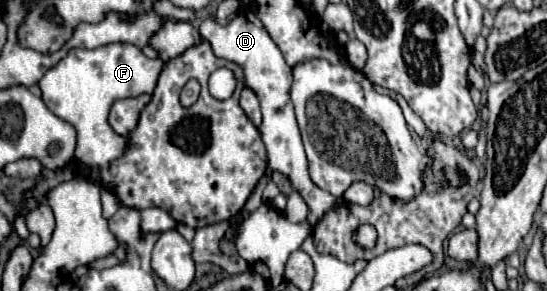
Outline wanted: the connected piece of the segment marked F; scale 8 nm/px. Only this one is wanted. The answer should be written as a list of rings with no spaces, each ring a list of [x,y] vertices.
[[[107,44],[95,50],[75,48],[57,66],[47,70],[39,80],[43,102],[55,116],[73,124],[77,130],[75,160],[87,166],[105,168],[109,162],[125,152],[127,138],[113,132],[107,122],[109,108],[119,98],[135,98],[139,94],[153,94],[157,78],[163,70],[163,60],[147,58],[133,44]]]

